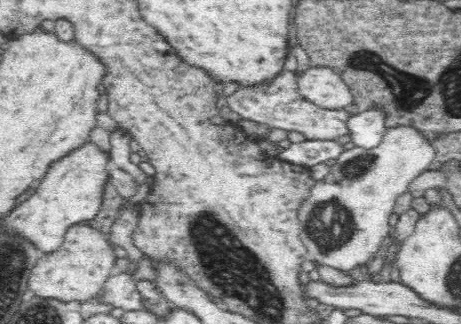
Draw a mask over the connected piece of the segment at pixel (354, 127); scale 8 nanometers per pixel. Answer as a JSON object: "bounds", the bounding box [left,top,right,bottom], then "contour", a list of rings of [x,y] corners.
{"bounds":[348,107,386,149],"contour":[[[379,107],[365,108],[348,119],[349,136],[355,146],[372,149],[381,143],[386,131],[386,112]]]}

